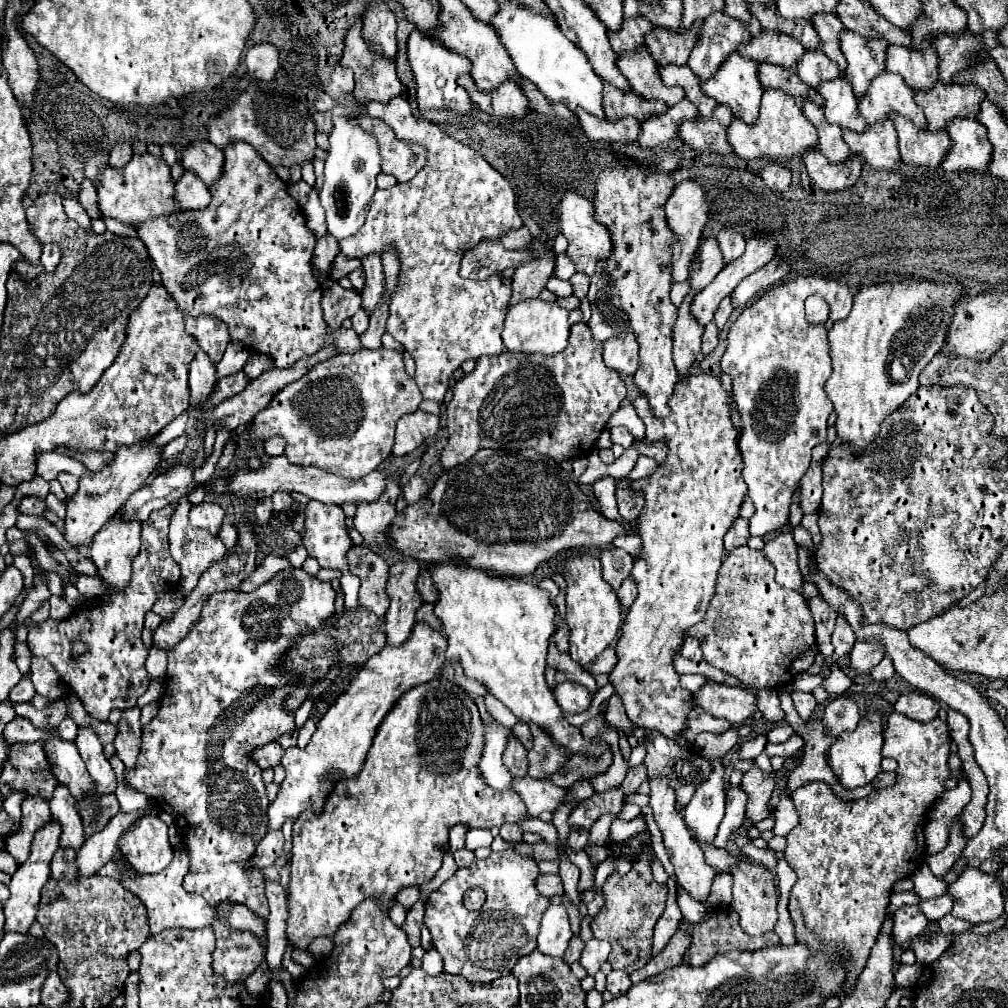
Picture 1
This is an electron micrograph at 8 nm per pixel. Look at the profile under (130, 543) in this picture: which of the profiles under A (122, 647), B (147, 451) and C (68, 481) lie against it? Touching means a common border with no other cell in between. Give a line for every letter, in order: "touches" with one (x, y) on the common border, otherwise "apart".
A: touches (131, 564)
B: touches (101, 528)
C: apart

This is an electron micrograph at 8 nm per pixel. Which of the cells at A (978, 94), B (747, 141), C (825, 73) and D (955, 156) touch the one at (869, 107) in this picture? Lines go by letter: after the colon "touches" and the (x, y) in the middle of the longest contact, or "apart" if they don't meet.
A: touches (919, 107)
B: apart
C: apart
D: apart

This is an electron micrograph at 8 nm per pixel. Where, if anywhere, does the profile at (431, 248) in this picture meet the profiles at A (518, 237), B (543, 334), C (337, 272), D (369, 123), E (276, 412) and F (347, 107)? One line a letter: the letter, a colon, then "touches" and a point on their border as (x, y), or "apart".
A: touches (507, 230)
B: touches (502, 329)
C: touches (349, 256)
D: touches (404, 140)
E: touches (418, 387)
F: touches (365, 218)

